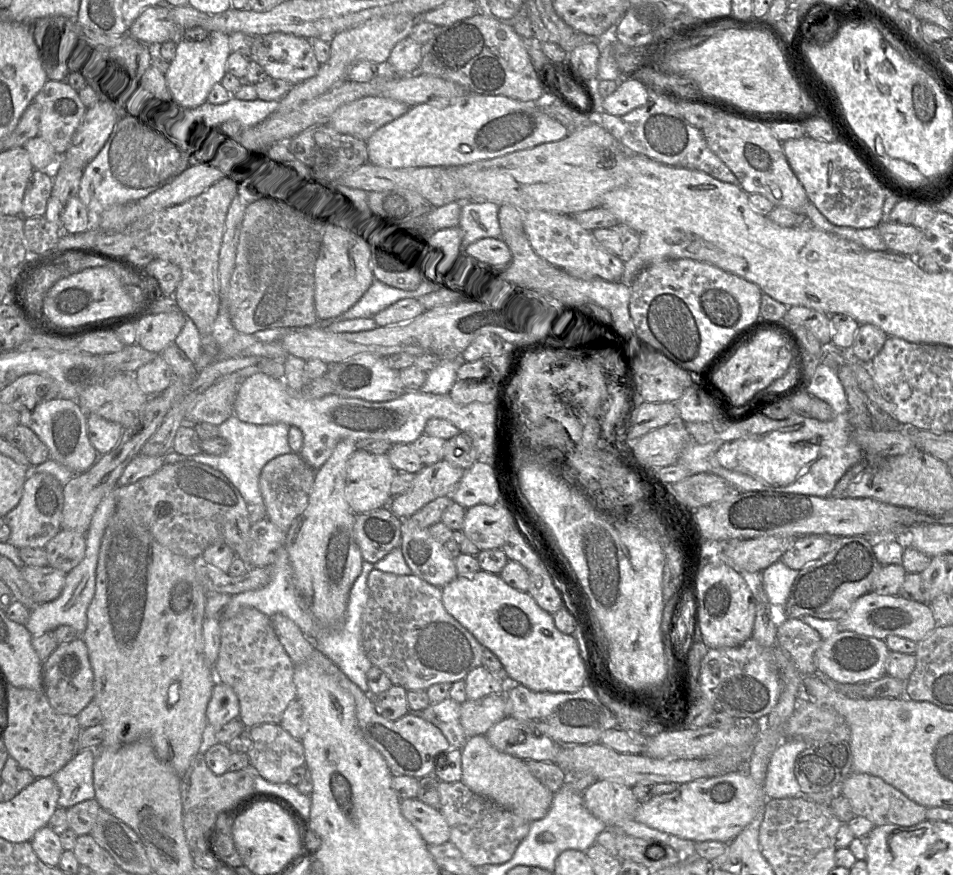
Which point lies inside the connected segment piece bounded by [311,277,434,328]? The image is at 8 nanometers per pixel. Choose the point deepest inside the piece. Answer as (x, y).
(379, 296)

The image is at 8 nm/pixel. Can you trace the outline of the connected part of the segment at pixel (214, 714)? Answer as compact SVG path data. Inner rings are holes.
M217 681L206 708L209 728L218 728L231 720L238 719L239 712L239 700L232 687Z

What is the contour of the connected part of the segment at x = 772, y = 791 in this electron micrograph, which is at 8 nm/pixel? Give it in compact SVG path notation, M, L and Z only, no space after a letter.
M804 739L784 740L773 752L763 784L767 799L793 798L804 795L794 772L798 755L812 744Z

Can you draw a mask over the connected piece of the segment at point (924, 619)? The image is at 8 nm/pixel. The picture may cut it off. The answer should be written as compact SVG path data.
M873 592L860 596L838 622L841 630L883 641L888 636L899 636L918 642L937 626L930 604L907 600L899 595L880 595Z

